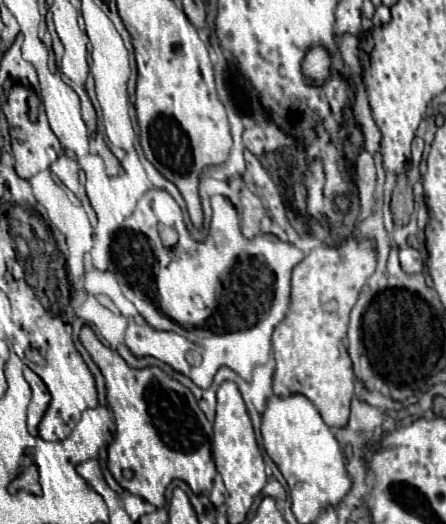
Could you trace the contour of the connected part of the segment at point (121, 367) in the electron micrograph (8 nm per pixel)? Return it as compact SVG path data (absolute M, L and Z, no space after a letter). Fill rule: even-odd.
M87 324L79 332L79 340L105 376L107 402L115 416L115 436L107 458L113 478L157 508L165 504L165 488L173 478L185 480L195 494L207 494L217 474L209 438L213 424L201 412L191 390L159 366L131 368L117 350L103 346Z

